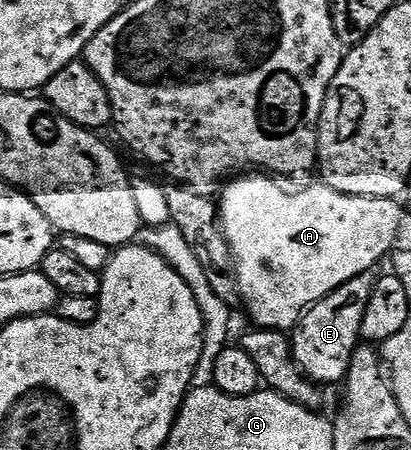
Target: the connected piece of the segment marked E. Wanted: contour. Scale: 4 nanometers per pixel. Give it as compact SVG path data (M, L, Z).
M373 272L361 273L356 275L356 279L348 279L348 283L336 287L336 291L310 308L294 326L292 356L311 381L323 387L334 385L337 381L338 384L345 382L352 355L360 344L364 311L368 307L368 299L372 299L375 280Z

